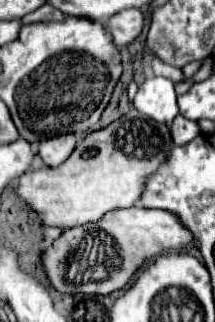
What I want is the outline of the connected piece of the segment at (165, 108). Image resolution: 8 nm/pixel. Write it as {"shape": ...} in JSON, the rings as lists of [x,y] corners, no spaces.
{"shape":[[[148,76],[134,96],[134,106],[138,112],[156,122],[172,124],[172,120],[178,116],[174,82],[162,76]]]}

